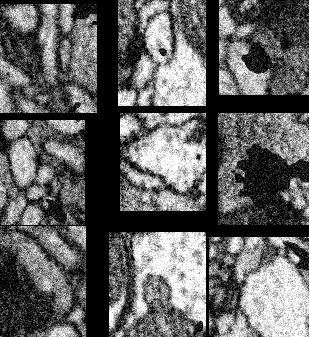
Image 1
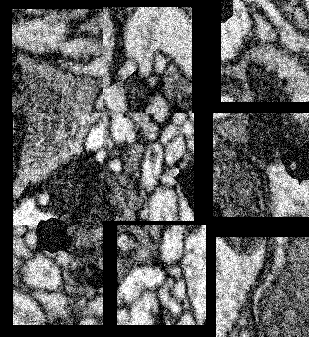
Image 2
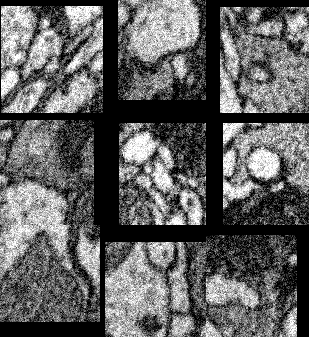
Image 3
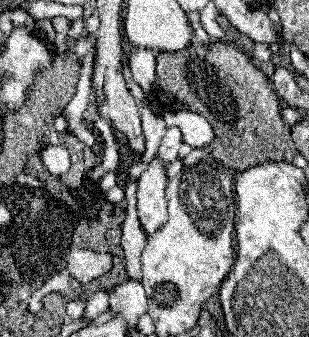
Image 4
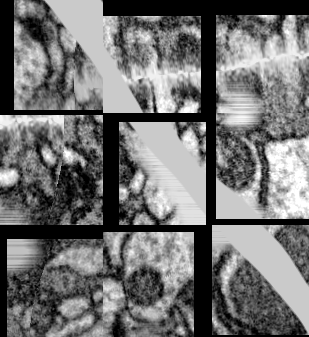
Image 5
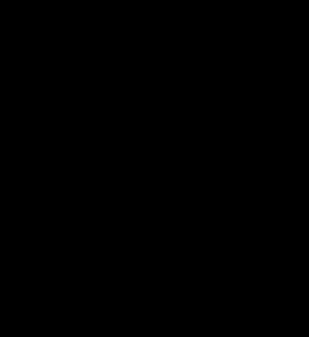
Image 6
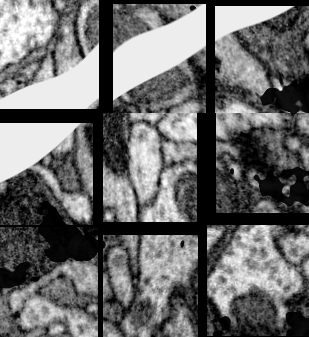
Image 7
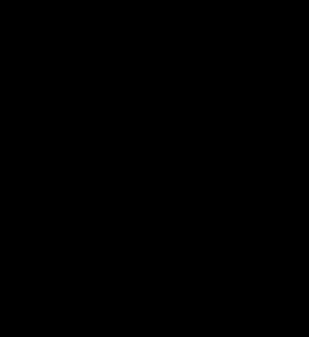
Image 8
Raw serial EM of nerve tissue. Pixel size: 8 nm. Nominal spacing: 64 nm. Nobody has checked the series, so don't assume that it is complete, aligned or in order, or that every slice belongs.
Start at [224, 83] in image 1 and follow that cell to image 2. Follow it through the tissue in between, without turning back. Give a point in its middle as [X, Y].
[39, 274]

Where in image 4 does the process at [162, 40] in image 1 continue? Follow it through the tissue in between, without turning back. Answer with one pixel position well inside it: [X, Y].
[151, 190]

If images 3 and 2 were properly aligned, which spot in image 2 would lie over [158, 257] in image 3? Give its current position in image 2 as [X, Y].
[168, 212]

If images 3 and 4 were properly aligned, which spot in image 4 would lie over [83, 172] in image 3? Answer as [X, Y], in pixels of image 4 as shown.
[217, 154]

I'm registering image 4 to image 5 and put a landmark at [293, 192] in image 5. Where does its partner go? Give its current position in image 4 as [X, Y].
[265, 229]

